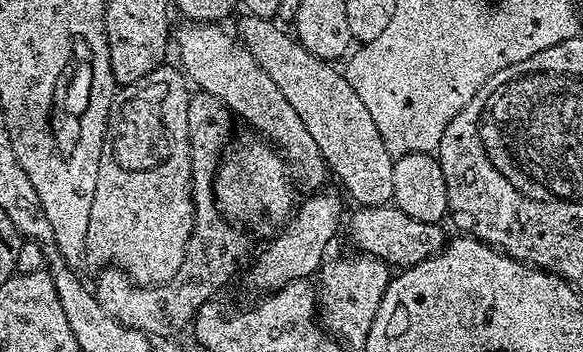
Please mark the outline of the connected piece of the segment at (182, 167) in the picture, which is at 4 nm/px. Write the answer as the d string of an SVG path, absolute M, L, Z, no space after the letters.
M168 65L151 70L132 86L117 89L116 97L112 99L84 249L87 265L95 268L113 266L123 270L135 285L145 288L164 285L182 268L196 223L196 209L192 203L192 149L188 135L190 82L175 65Z

